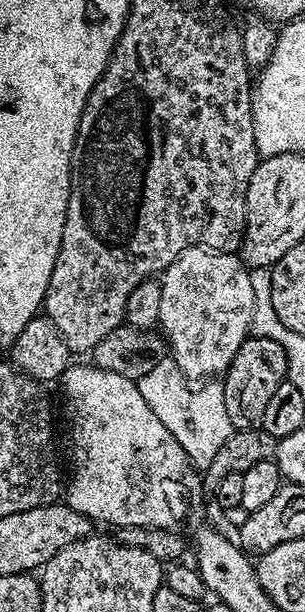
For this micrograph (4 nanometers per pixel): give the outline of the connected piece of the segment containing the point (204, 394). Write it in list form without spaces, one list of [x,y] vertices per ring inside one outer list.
[[[162,358],[160,363],[151,369],[149,375],[136,380],[139,393],[143,393],[143,401],[151,405],[151,413],[167,425],[169,432],[183,445],[194,468],[204,469],[211,465],[215,453],[223,446],[223,441],[234,431],[231,417],[227,417],[227,405],[223,397],[223,386],[220,382],[209,381],[204,384],[205,391],[192,391],[181,370],[173,364],[172,358]]]

